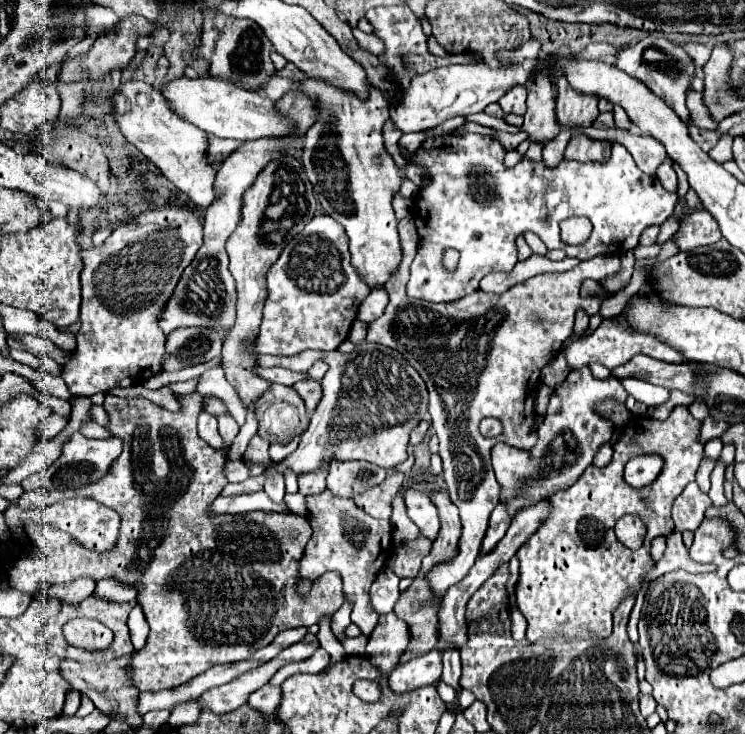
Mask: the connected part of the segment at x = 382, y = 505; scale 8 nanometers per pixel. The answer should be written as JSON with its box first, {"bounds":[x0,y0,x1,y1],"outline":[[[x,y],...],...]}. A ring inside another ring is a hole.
{"bounds":[353,473,405,519],"outline":[[[387,473],[383,483],[367,489],[365,493],[354,495],[353,501],[373,518],[390,519],[393,497],[401,489],[403,481],[405,481],[403,473]]]}

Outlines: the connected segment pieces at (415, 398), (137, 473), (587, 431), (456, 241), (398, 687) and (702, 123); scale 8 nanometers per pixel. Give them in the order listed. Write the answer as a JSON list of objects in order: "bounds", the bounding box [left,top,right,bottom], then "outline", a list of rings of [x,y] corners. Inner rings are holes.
[{"bounds":[259,341,427,475],"outline":[[[367,341],[351,353],[303,351],[293,357],[259,355],[259,365],[305,373],[317,359],[329,363],[329,371],[321,381],[321,403],[313,411],[309,431],[301,435],[297,451],[279,463],[279,471],[283,473],[285,467],[291,467],[295,475],[301,475],[305,471],[315,471],[321,463],[331,463],[331,459],[361,459],[385,469],[403,463],[407,459],[409,431],[417,427],[427,413],[427,387],[419,373],[397,351]]]},{"bounds":[9,393,343,691],"outline":[[[191,393],[181,395],[179,399],[183,405],[181,411],[171,413],[143,397],[121,399],[107,395],[103,403],[109,415],[107,431],[123,441],[123,453],[111,463],[109,471],[99,481],[83,487],[83,493],[81,489],[37,489],[25,491],[17,499],[17,505],[21,509],[41,509],[63,497],[87,495],[121,515],[121,535],[117,547],[107,553],[89,551],[54,527],[31,527],[29,535],[37,545],[37,555],[15,563],[15,569],[11,569],[9,585],[27,595],[33,595],[41,581],[69,583],[77,577],[93,577],[95,581],[115,577],[123,583],[135,585],[139,589],[137,602],[141,605],[151,630],[145,647],[133,657],[133,681],[137,683],[139,691],[173,689],[205,673],[213,665],[241,661],[255,649],[269,645],[277,633],[291,627],[309,627],[313,623],[319,623],[323,617],[333,615],[343,605],[343,583],[337,572],[324,573],[315,580],[309,593],[297,593],[297,581],[301,579],[299,561],[303,557],[311,529],[307,519],[265,511],[257,511],[255,519],[245,519],[245,515],[215,515],[209,511],[215,497],[227,485],[223,465],[227,463],[231,441],[239,433],[239,425],[229,414],[217,417],[220,435],[225,439],[225,451],[213,451],[213,447],[209,447],[197,435],[201,395]]]},{"bounds":[493,365,627,519],"outline":[[[587,365],[581,369],[573,369],[567,379],[553,391],[547,415],[537,431],[537,443],[529,451],[511,449],[509,445],[493,447],[493,469],[501,485],[499,501],[505,505],[511,519],[521,509],[535,505],[557,491],[569,489],[593,463],[593,455],[597,453],[597,449],[611,439],[613,423],[595,415],[591,407],[611,395],[619,397],[621,401],[627,397],[625,389],[615,377],[601,381],[593,377]]]},{"bounds":[407,133,679,303],"outline":[[[467,133],[467,135],[461,135],[461,137],[455,137],[455,135],[435,137],[435,139],[427,139],[427,141],[419,147],[419,151],[417,151],[417,165],[421,165],[421,167],[425,167],[425,169],[429,171],[429,179],[427,179],[427,185],[421,187],[419,197],[417,197],[417,203],[415,203],[415,207],[413,207],[413,215],[415,215],[415,219],[417,219],[417,225],[421,225],[421,227],[417,227],[417,231],[419,231],[419,251],[417,251],[415,261],[411,263],[411,279],[409,279],[409,283],[407,283],[407,295],[409,295],[409,297],[423,299],[423,301],[429,301],[429,303],[451,303],[451,301],[457,301],[457,299],[469,295],[469,293],[475,293],[475,291],[479,289],[479,281],[481,281],[487,273],[491,273],[491,271],[511,271],[511,269],[515,267],[515,263],[517,263],[515,239],[517,239],[523,231],[533,231],[535,235],[539,235],[547,249],[563,249],[569,257],[577,257],[577,259],[581,259],[581,261],[583,261],[583,259],[591,259],[591,257],[595,257],[595,255],[623,255],[623,253],[627,253],[627,251],[631,251],[631,249],[637,247],[639,235],[643,233],[643,229],[647,229],[647,227],[651,227],[651,225],[661,225],[661,223],[673,213],[675,205],[679,203],[679,195],[677,195],[677,193],[665,191],[665,189],[661,187],[661,183],[657,183],[657,177],[645,175],[645,173],[635,165],[631,153],[629,153],[623,145],[619,145],[619,143],[613,147],[611,159],[603,164],[592,161],[586,163],[561,161],[559,167],[547,169],[541,161],[535,163],[535,161],[523,157],[513,169],[507,169],[507,167],[503,165],[503,157],[505,157],[505,149],[501,147],[499,141],[493,141],[489,135],[477,135],[477,133]],[[571,215],[585,215],[585,217],[589,217],[589,221],[591,221],[593,227],[595,227],[595,235],[591,235],[591,237],[585,241],[585,245],[571,247],[571,245],[565,245],[565,243],[561,241],[561,237],[559,237],[559,223],[561,223],[563,219],[571,217]],[[443,249],[457,249],[457,251],[461,253],[459,263],[457,263],[457,269],[455,269],[453,273],[443,271],[443,263],[441,263]]]},{"bounds":[389,647,441,693],"outline":[[[435,647],[423,657],[411,659],[407,663],[397,663],[389,675],[389,687],[397,693],[405,693],[421,685],[433,685],[441,679],[441,671],[441,649]]]},{"bounds":[687,89,719,131],"outline":[[[691,89],[691,91],[689,91],[689,99],[687,99],[687,107],[689,107],[689,111],[691,111],[691,121],[693,121],[697,127],[701,127],[701,129],[711,129],[711,131],[719,127],[719,123],[711,117],[709,109],[705,107],[701,93],[695,93],[695,91]]]}]

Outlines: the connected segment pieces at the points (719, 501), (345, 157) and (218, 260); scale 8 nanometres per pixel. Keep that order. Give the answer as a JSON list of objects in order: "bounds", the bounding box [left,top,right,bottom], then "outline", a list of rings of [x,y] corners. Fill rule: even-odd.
[{"bounds":[708,460,728,507],"outline":[[[717,460],[716,466],[711,473],[711,488],[708,496],[712,500],[713,506],[720,507],[728,503],[724,495],[724,482],[725,482],[725,469],[726,466]]]},{"bounds":[263,75,425,289],"outline":[[[273,75],[263,85],[263,91],[269,99],[279,99],[293,87],[305,91],[305,95],[313,95],[313,99],[317,99],[323,109],[319,111],[319,121],[305,133],[305,173],[315,187],[323,211],[343,225],[349,237],[351,265],[357,269],[369,289],[385,287],[403,257],[391,199],[405,179],[411,179],[415,185],[423,185],[425,173],[421,167],[413,165],[399,169],[393,157],[387,153],[381,127],[389,117],[389,103],[375,87],[365,103],[361,103],[361,99],[353,99],[353,95],[345,95],[345,91],[325,87],[325,83],[317,83],[317,79],[303,79],[301,83],[293,83]]]},{"bounds":[161,135,297,335],"outline":[[[293,135],[293,139],[285,139],[285,143],[277,143],[271,139],[261,139],[257,143],[245,143],[239,151],[235,151],[217,171],[217,181],[215,187],[219,191],[219,199],[213,201],[213,205],[209,209],[205,209],[205,225],[203,225],[203,245],[197,251],[193,263],[183,271],[181,281],[177,283],[167,307],[165,307],[165,315],[161,317],[161,327],[165,329],[165,333],[169,335],[169,331],[177,329],[177,327],[225,327],[229,329],[233,325],[233,315],[235,315],[235,283],[233,277],[229,273],[229,257],[225,255],[225,243],[229,239],[229,235],[235,231],[237,221],[239,221],[239,211],[241,211],[241,195],[245,193],[245,187],[249,187],[249,183],[253,183],[253,179],[259,175],[261,167],[265,167],[265,163],[269,163],[269,159],[273,159],[275,153],[279,153],[285,145],[289,145],[291,141],[295,141],[297,135]]]}]

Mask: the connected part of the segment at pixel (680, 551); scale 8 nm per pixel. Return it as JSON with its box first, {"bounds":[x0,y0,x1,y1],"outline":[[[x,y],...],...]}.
{"bounds":[643,530,707,583],"outline":[[[675,530],[667,536],[665,555],[663,555],[663,557],[659,559],[659,563],[643,577],[643,583],[651,583],[651,581],[657,579],[659,575],[669,573],[669,571],[673,571],[673,569],[685,569],[687,572],[697,574],[697,571],[701,571],[701,565],[707,564],[697,563],[689,557],[687,548],[682,540],[682,533]]]}

